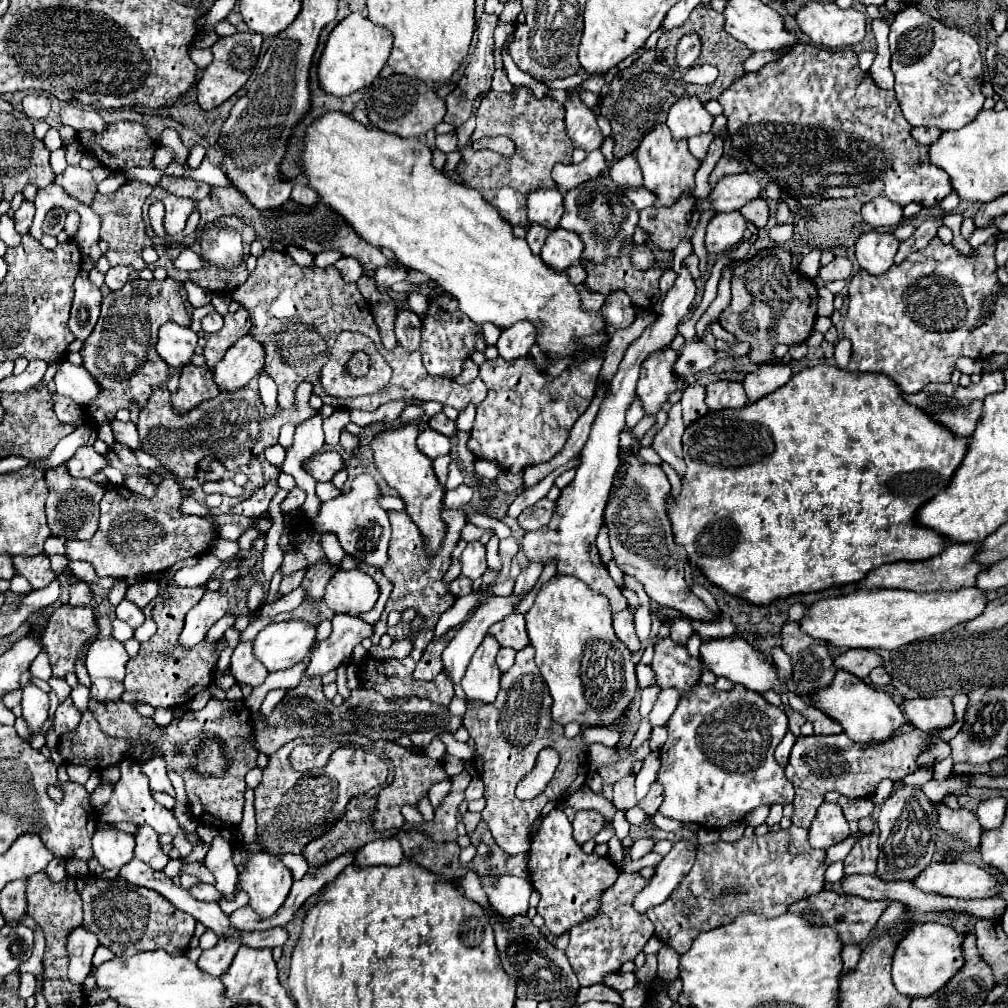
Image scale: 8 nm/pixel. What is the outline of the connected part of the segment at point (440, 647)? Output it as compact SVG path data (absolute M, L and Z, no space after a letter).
M461 626L451 628L445 636L433 638L433 640L427 644L427 648L423 650L421 660L417 662L417 666L415 666L415 670L413 670L413 678L415 678L415 680L433 680L433 678L443 670L441 654L443 654L445 646L453 640L453 636L455 636L455 632L457 632L459 628L461 628Z

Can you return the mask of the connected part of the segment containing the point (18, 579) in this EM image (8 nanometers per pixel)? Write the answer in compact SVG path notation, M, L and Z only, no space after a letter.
M19 574L10 580L10 590L17 594L27 594L33 591L27 579Z

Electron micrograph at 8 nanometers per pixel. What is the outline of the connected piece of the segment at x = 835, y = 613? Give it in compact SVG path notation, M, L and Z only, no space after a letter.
M889 588L855 590L851 594L813 602L799 624L811 638L829 642L837 648L899 648L913 640L947 632L965 620L973 620L975 616L983 614L985 604L985 594L979 588L931 594Z

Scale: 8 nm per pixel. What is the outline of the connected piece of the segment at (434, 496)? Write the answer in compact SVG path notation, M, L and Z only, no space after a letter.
M415 422L403 426L403 428L391 428L381 434L377 434L371 442L371 452L377 470L383 474L387 484L399 492L399 496L407 504L407 514L411 520L419 526L425 544L427 544L427 554L435 554L441 546L441 540L445 538L445 522L441 520L441 510L443 510L443 498L445 490L435 478L433 472L433 460L427 458L423 452L419 452L415 440L419 436L419 426Z

